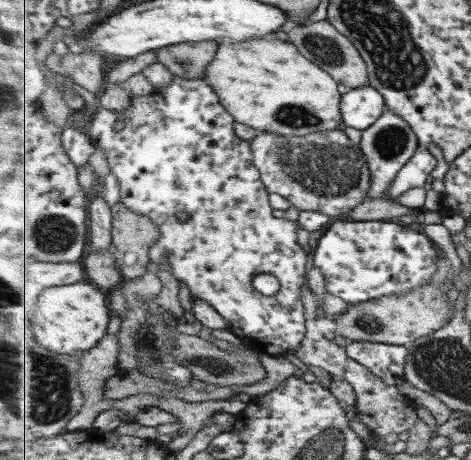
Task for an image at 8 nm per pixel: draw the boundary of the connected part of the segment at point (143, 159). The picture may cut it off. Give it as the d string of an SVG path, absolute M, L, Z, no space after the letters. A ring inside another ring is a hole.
M175 76L168 87L155 89L150 95L132 95L131 98L132 103L126 113L116 113L116 111L107 111L99 108L99 112L90 121L86 133L91 137L95 147L102 147L106 151L111 173L117 177L117 181L119 182L120 201L134 213L149 217L160 228L160 237L149 251L151 262L154 262L156 265L169 264L170 273L187 285L190 295L201 298L219 312L227 322L229 330L240 337L245 345L259 352L263 351L266 345L276 345L276 347L280 347L279 355L289 353L296 355L298 348L307 334L307 315L305 314L305 303L303 302L303 287L308 283L308 279L306 279L308 255L298 245L298 231L296 231L294 223L297 222L298 227L308 232L313 232L317 229L320 231L320 229L324 228L324 225L330 223L330 216L324 215L319 211L299 210L297 219L295 221L288 221L284 217L276 219L272 215L270 193L268 193L266 184L262 181L261 171L254 163L251 143L245 139L242 140L237 134L234 117L220 105L220 97L214 93L214 89L208 85L207 81L202 81L202 79L184 79L183 77ZM178 213L186 213L186 219L180 219ZM259 273L272 273L279 278L281 288L276 295L267 296L257 290L253 281Z

